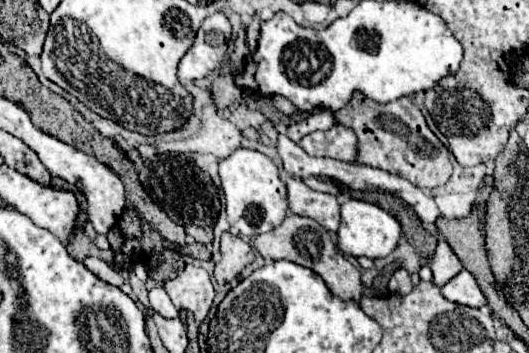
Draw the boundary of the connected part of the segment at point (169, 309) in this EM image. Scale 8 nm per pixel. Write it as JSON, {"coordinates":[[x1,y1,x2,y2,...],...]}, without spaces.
{"coordinates":[[152,287,148,291,148,299,150,299,150,307,156,313,160,313,162,317,178,317,178,309,170,301,168,293,164,291,164,287]]}

